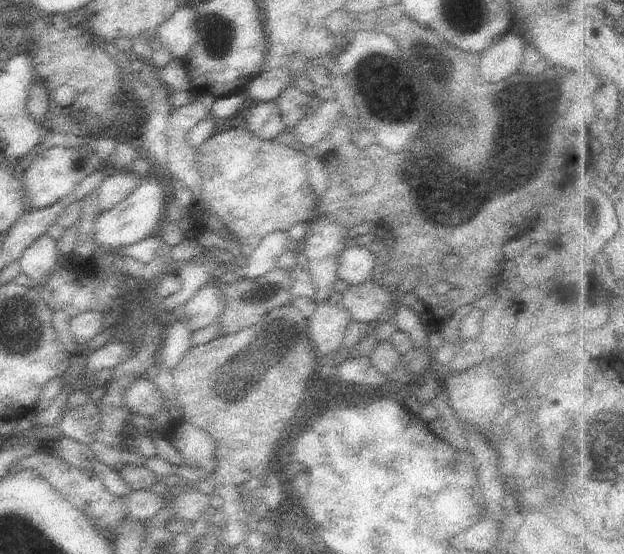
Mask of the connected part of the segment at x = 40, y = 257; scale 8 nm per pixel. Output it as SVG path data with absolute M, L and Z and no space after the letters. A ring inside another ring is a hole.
M47 233L40 234L21 252L17 259L21 279L32 287L44 287L57 266L57 246Z

